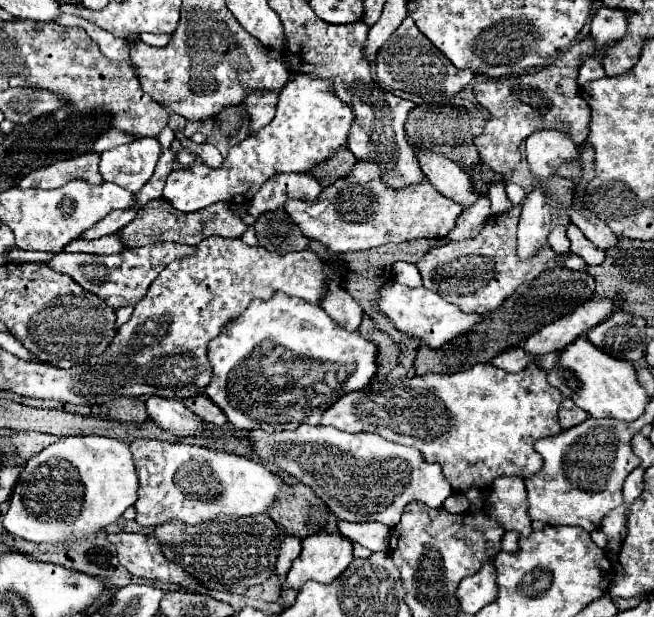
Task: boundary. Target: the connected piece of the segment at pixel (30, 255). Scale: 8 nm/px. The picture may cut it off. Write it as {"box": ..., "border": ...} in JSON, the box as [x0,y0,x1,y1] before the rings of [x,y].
{"box":[6,246,54,264],"border":[[[16,246],[8,248],[8,254],[6,254],[8,262],[14,262],[14,264],[24,264],[24,262],[48,262],[54,258],[52,252],[30,252],[30,250],[20,250]]]}

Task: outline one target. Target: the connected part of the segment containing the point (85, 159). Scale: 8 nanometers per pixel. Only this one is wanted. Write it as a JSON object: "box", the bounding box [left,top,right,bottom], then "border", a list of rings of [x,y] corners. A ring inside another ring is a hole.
{"box":[20,154,102,190],"border":[[[82,154],[72,160],[54,162],[46,168],[30,172],[24,180],[20,180],[20,188],[40,188],[40,190],[54,190],[72,180],[86,180],[88,184],[102,184],[102,174],[98,170],[100,154]]]}

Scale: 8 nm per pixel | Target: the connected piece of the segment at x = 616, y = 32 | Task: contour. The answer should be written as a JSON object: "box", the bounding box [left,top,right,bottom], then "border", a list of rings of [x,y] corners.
{"box":[590,6,626,48],"border":[[[604,6],[598,8],[590,24],[590,34],[594,36],[598,48],[616,44],[626,34],[626,12]]]}

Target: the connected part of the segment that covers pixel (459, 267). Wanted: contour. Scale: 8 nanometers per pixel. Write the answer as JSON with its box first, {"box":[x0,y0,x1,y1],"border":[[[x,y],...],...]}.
{"box":[416,206,558,314],"border":[[[514,206],[510,212],[490,216],[476,238],[432,248],[416,264],[422,274],[424,286],[440,294],[450,304],[460,306],[462,312],[488,314],[496,310],[522,282],[534,280],[548,268],[548,262],[554,262],[558,256],[548,244],[530,260],[520,260],[516,256],[516,228],[520,212],[522,206]]]}

